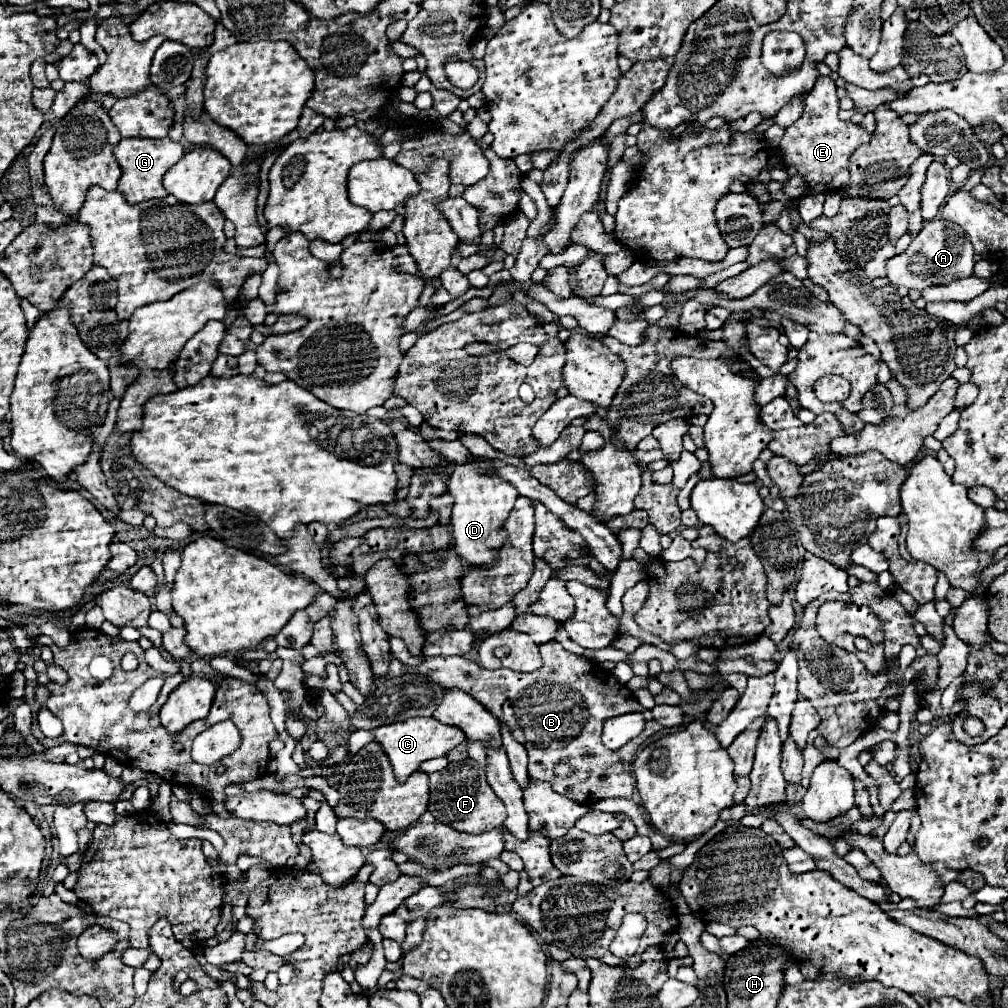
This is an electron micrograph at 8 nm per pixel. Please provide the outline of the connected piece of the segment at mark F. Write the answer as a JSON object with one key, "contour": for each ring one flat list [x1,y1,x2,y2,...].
{"contour":[[467,758,465,764,451,762,447,768,429,774,429,780,431,780,429,812,439,822,469,834,479,834,479,832,487,832,487,830,503,826,503,820,507,818,505,806,483,778,477,780,477,772,479,770,477,766,473,766,473,760]]}

